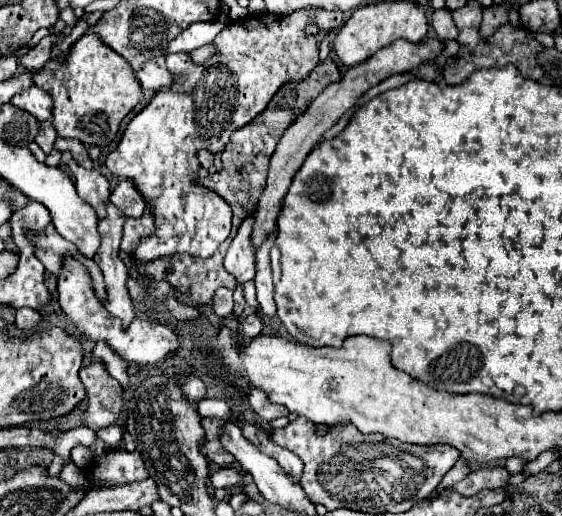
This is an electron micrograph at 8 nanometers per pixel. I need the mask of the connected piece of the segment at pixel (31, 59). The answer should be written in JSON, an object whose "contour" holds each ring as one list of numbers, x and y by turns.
{"contour":[[53,34,45,36,35,48,31,48,31,50,21,58,21,66,23,66,25,70,29,70,29,72,41,70,41,68,49,62,49,58,51,58,51,46,53,46,55,38,61,38,61,36,53,36]]}

